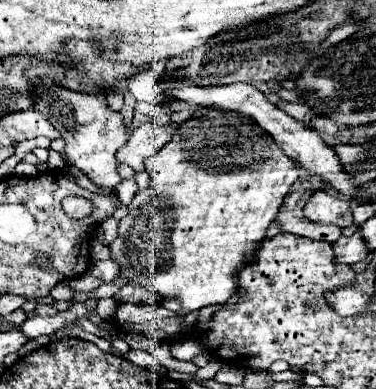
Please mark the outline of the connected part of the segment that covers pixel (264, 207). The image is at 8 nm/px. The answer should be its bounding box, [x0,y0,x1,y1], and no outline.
[109,111,299,317]

